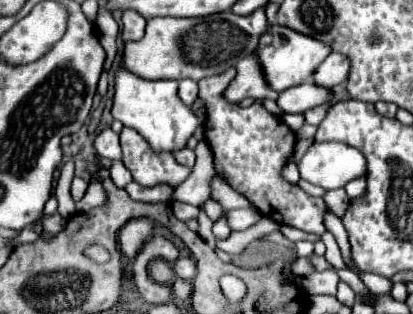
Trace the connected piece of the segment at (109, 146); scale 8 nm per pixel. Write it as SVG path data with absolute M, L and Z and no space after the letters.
M110 128L100 132L94 140L94 148L102 158L110 158L110 160L122 160L122 148L120 148L120 140L118 134L114 134Z

